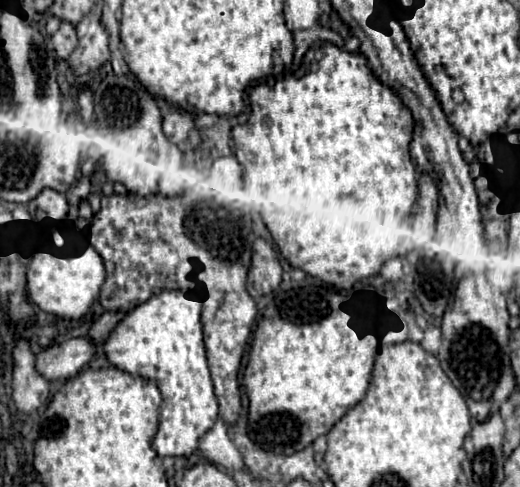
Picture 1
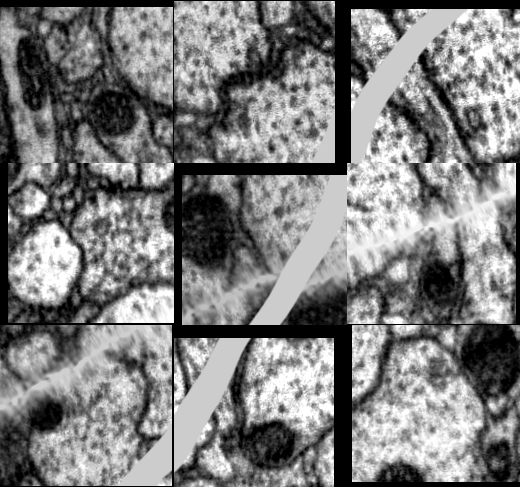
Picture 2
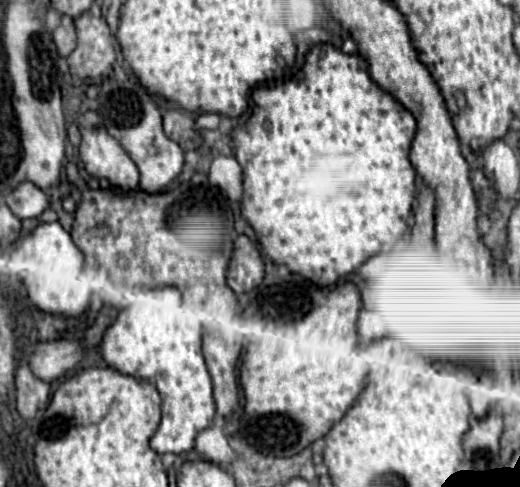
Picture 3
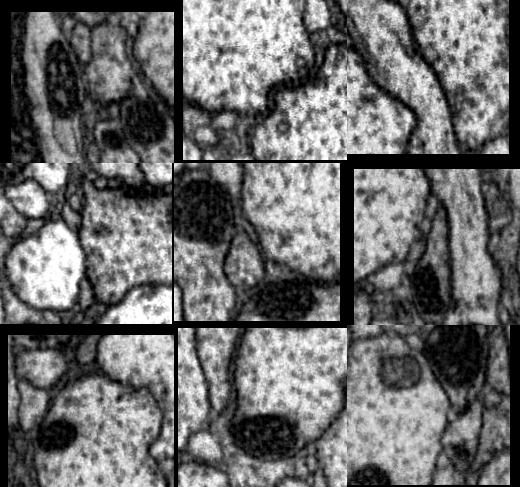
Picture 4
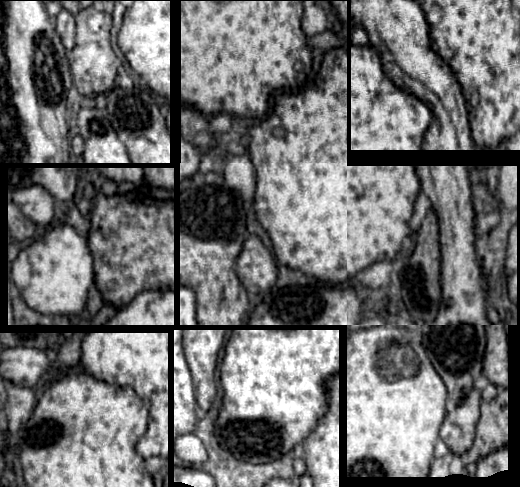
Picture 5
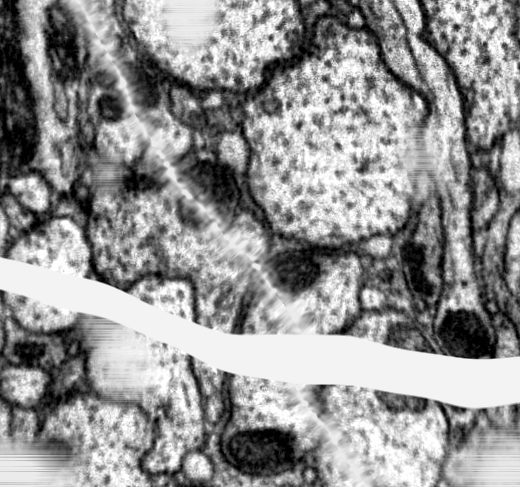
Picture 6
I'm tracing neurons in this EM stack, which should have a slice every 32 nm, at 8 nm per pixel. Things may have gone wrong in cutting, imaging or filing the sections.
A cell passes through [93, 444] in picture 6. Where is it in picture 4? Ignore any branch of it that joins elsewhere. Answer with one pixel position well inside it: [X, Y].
[94, 464]

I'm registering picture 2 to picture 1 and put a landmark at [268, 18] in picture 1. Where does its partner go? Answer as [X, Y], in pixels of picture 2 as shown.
[243, 14]

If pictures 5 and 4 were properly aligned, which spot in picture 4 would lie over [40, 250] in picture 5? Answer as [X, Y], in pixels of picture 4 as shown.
[32, 244]

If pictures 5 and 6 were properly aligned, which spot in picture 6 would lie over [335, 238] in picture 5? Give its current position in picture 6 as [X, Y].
[329, 210]

